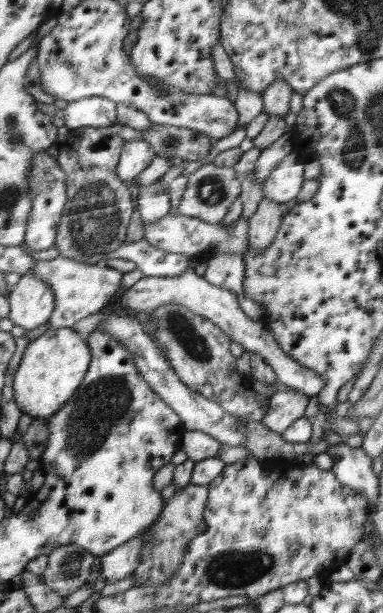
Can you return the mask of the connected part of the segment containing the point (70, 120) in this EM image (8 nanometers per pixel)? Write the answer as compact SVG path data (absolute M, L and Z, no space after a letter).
M88 96L71 101L63 111L65 128L109 127L117 121L116 102L104 96Z

